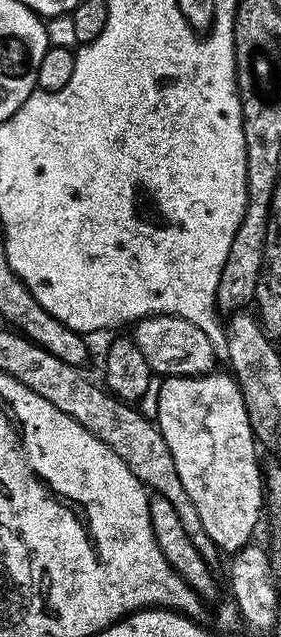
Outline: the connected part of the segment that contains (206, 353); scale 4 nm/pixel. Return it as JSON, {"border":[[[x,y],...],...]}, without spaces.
{"border":[[[154,314],[141,318],[135,323],[136,331],[130,334],[132,341],[138,344],[142,356],[150,364],[153,375],[169,378],[193,378],[199,374],[211,374],[216,362],[217,347],[212,345],[212,338],[202,328],[190,324],[190,320],[170,316],[169,314]]]}

